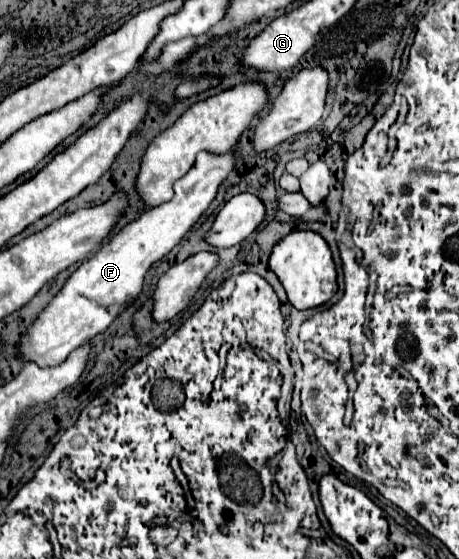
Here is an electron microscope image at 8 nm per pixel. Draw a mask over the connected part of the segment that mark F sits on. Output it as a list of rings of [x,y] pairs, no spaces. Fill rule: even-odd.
[[[233,146],[231,150],[227,150],[223,154],[199,152],[197,160],[195,160],[195,166],[181,180],[175,182],[175,194],[173,194],[171,200],[143,212],[139,220],[123,226],[121,232],[115,234],[109,244],[105,244],[101,250],[97,250],[95,256],[91,256],[87,262],[83,262],[69,276],[63,290],[45,306],[45,310],[39,314],[37,322],[29,326],[27,336],[21,340],[21,346],[19,346],[21,358],[23,360],[33,360],[39,366],[55,366],[55,364],[63,362],[69,356],[69,352],[73,352],[77,348],[77,344],[83,344],[85,340],[93,338],[95,334],[105,332],[109,328],[109,324],[139,298],[139,294],[143,290],[143,284],[145,284],[147,270],[155,262],[159,262],[163,256],[167,256],[185,238],[185,234],[199,222],[203,212],[215,200],[219,186],[235,170],[235,164],[237,164],[237,146]]]

